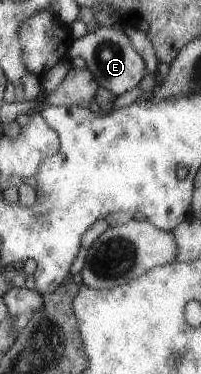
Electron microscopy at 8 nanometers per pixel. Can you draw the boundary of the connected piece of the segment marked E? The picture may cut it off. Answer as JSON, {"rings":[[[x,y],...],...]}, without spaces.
{"rings":[[[120,25],[97,28],[93,33],[87,32],[85,36],[73,41],[73,45],[67,49],[67,59],[75,57],[83,57],[87,63],[86,68],[91,71],[95,81],[114,93],[116,97],[137,88],[146,75],[143,57],[133,48]]]}

